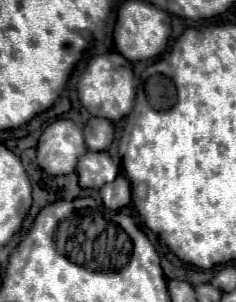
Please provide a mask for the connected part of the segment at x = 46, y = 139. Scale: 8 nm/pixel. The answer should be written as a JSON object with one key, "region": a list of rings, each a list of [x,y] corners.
{"region":[[[71,119],[51,123],[37,145],[37,163],[49,175],[67,175],[77,167],[77,159],[87,151],[83,131]]]}

